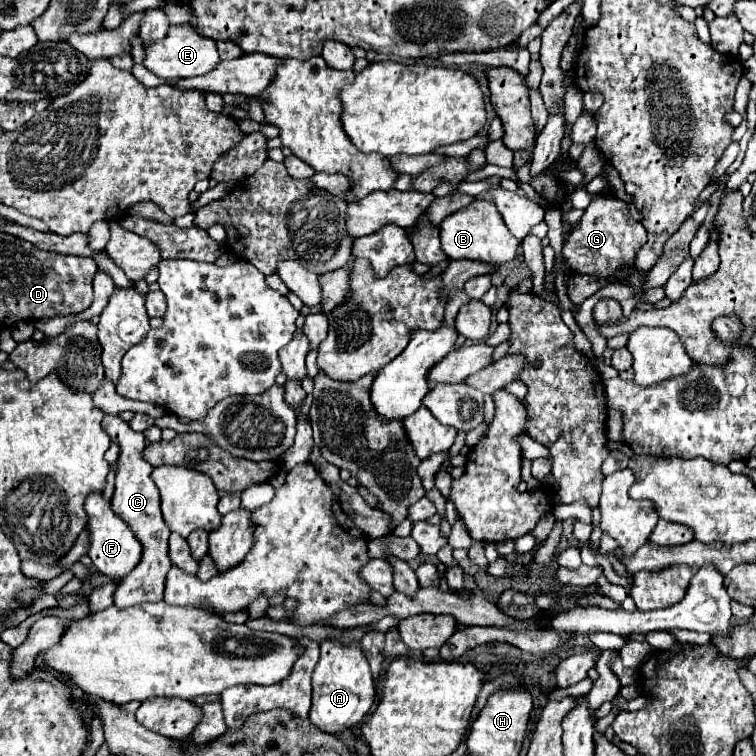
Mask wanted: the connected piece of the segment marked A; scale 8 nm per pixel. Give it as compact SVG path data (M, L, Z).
M323 640L321 656L313 672L313 704L309 720L323 732L339 734L361 722L363 716L373 706L373 700L375 700L375 684L359 642L345 646L337 640Z

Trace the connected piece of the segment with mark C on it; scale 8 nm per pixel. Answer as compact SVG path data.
M105 416L103 426L105 426L105 432L111 436L111 440L121 446L121 454L117 460L119 470L117 470L117 478L115 478L117 484L115 484L115 494L111 500L111 510L131 528L131 532L137 536L137 540L143 546L141 566L137 566L137 570L133 570L133 574L129 574L129 578L123 578L117 584L117 590L113 594L115 606L123 610L123 608L131 608L131 606L137 606L143 602L159 602L163 598L167 572L171 568L171 562L167 558L169 528L165 526L163 518L161 518L159 490L151 480L153 466L149 466L149 462L145 462L141 458L141 450L145 448L143 432L131 430L129 422L121 420L119 416Z

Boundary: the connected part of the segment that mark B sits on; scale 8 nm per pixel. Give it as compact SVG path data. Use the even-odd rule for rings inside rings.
M475 198L469 206L447 216L441 222L439 230L441 230L441 248L449 260L477 260L477 262L501 266L515 258L519 246L519 239L509 232L507 224L497 212L497 206L493 206L493 202L489 200Z

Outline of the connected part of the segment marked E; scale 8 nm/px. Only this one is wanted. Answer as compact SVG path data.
M171 26L169 34L161 42L153 42L153 46L145 48L145 68L151 70L155 76L161 78L191 78L191 76L201 76L211 72L219 62L219 52L217 52L217 42L213 38L201 38L199 34L193 34L189 26Z

